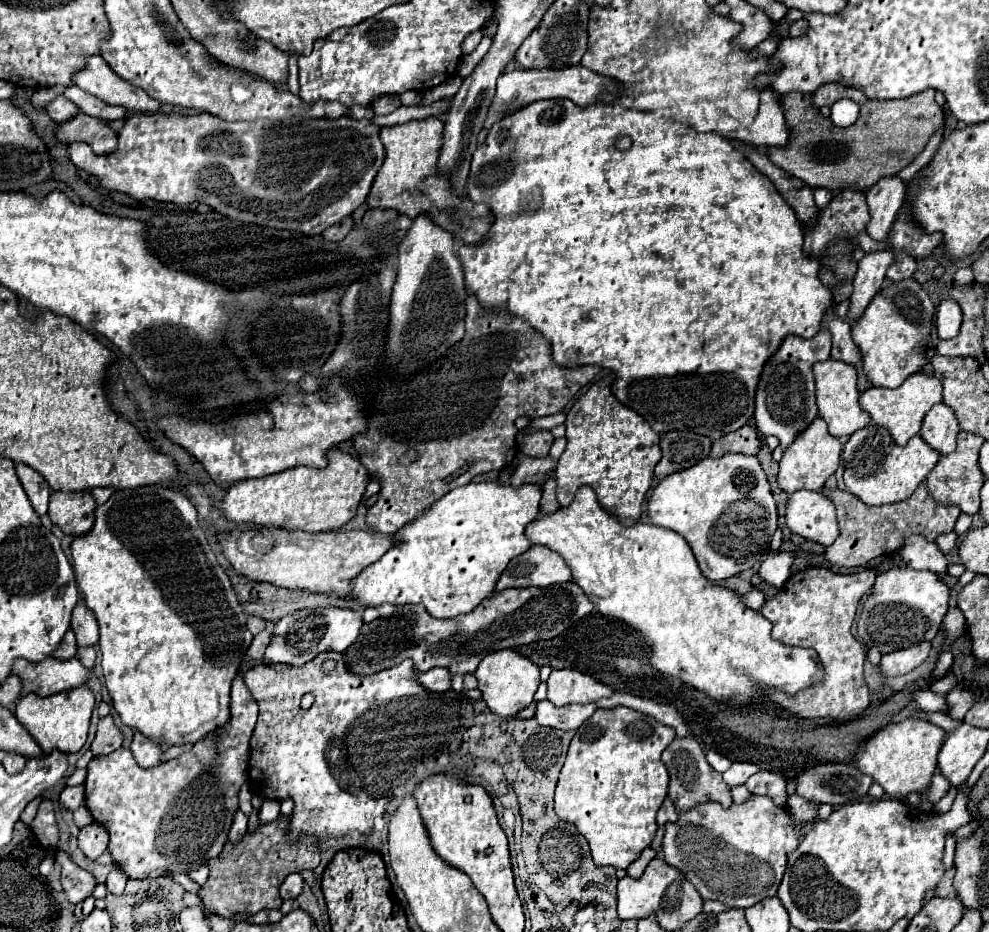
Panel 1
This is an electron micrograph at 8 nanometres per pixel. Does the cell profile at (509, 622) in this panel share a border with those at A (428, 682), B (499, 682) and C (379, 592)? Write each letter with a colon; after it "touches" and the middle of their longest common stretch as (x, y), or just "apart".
A: touches (437, 666)
B: touches (490, 653)
C: touches (442, 618)

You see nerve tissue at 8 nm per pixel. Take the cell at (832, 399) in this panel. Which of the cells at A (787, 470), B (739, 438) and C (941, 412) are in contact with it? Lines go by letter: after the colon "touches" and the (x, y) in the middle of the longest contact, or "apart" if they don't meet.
A: touches (828, 429)
B: apart
C: apart

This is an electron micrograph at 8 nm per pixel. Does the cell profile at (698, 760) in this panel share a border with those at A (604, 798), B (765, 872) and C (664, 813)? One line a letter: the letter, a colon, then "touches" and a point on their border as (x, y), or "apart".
A: touches (665, 766)
B: touches (705, 802)
C: touches (672, 802)

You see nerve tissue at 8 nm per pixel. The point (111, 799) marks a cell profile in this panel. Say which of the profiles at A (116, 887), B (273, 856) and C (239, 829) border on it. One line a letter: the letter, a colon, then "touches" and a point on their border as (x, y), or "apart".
A: touches (123, 870)
B: touches (219, 853)
C: touches (231, 824)

